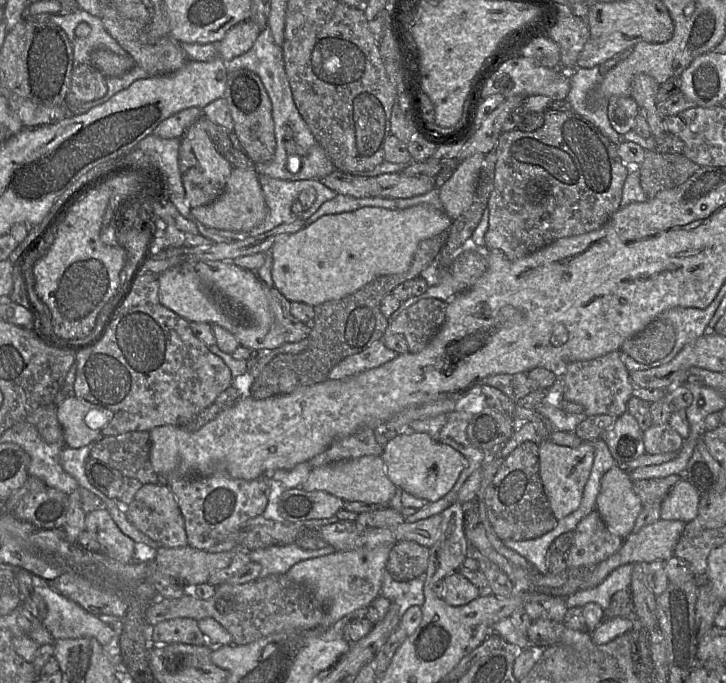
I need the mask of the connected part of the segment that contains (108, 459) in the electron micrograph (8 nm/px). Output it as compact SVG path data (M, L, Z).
M131 431L117 436L104 437L91 450L90 457L109 464L122 473L124 477L135 478L142 484L160 482L150 461L151 439L148 431Z

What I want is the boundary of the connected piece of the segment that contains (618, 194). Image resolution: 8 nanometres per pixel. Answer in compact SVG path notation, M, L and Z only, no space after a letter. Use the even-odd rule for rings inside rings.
M545 111L543 125L535 131L526 132L514 129L502 133L495 147L497 162L495 168L494 188L488 201L489 226L485 234L485 247L488 251L500 250L510 260L528 256L537 250L564 237L584 234L602 227L611 216L621 207L623 186L629 174L628 163L624 163L619 154L618 147L589 120L574 111L555 112Z

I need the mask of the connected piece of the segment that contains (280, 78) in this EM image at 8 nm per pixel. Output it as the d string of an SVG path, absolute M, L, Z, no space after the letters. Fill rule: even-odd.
M264 27L252 47L245 53L226 62L227 71L247 69L257 74L271 101L272 118L274 121L274 134L276 148L272 160L268 162L253 163L253 168L258 175L267 175L271 178L298 181L317 179L314 167L307 158L309 149L317 143L306 122L300 115L293 100L290 84L285 71L285 62L282 46L275 43L269 27ZM296 157L298 160L293 171L288 170L288 160Z

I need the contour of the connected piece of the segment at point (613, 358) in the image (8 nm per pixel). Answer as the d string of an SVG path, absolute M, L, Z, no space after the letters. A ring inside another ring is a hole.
M621 350L609 352L589 360L568 363L563 368L562 398L582 405L590 415L610 414L617 417L627 411L627 404L633 395L634 386L630 372L621 358Z

